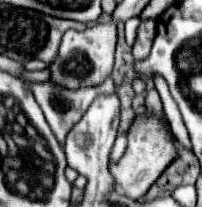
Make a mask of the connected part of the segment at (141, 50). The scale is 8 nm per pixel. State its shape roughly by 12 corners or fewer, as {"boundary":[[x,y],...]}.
{"boundary":[[154,20],[139,26],[132,47],[135,60],[149,55],[156,36]]}

